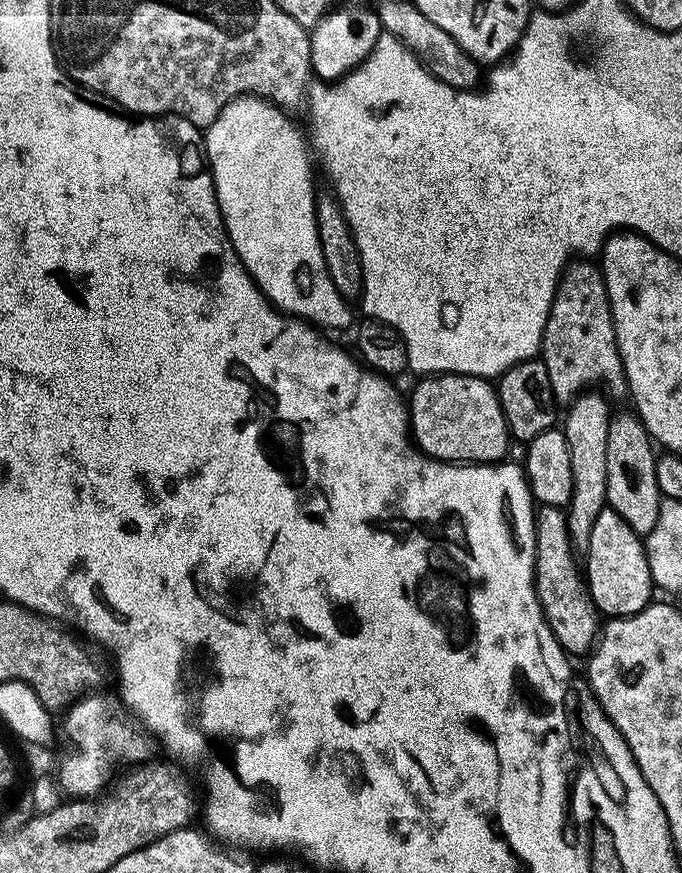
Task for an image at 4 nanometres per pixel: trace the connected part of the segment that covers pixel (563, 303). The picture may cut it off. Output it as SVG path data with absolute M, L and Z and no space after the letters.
M577 259L564 268L558 283L558 293L552 300L540 336L539 355L547 372L553 401L557 405L571 405L585 388L596 386L602 380L614 397L627 397L628 380L617 350L616 328L612 324L611 304L603 273L587 259Z

